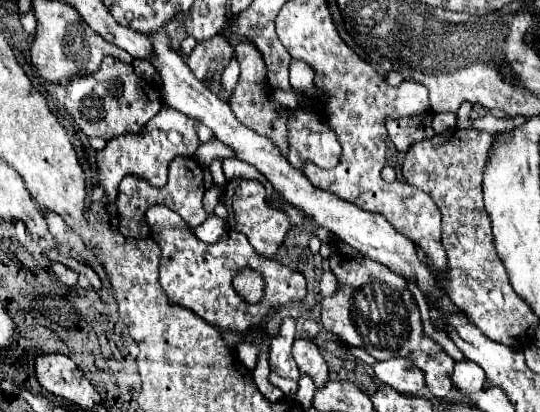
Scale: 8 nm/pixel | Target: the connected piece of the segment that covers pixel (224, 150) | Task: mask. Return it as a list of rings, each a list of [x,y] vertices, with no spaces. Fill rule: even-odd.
[[[209,140],[203,146],[199,146],[199,150],[195,154],[197,162],[203,162],[205,166],[209,166],[213,158],[233,158],[233,150],[229,146],[225,146],[221,140]],[[201,150],[203,150],[203,156],[201,156]]]

